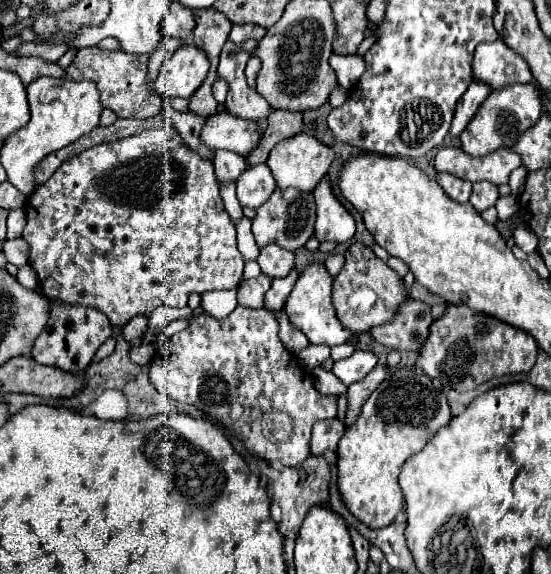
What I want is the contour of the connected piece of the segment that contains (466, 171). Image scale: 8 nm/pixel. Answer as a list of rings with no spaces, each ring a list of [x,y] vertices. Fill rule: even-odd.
[[[441,148],[435,156],[437,172],[447,172],[469,182],[487,180],[495,186],[507,184],[509,174],[521,166],[521,156],[513,148],[497,148],[481,158],[467,156],[459,148]]]

